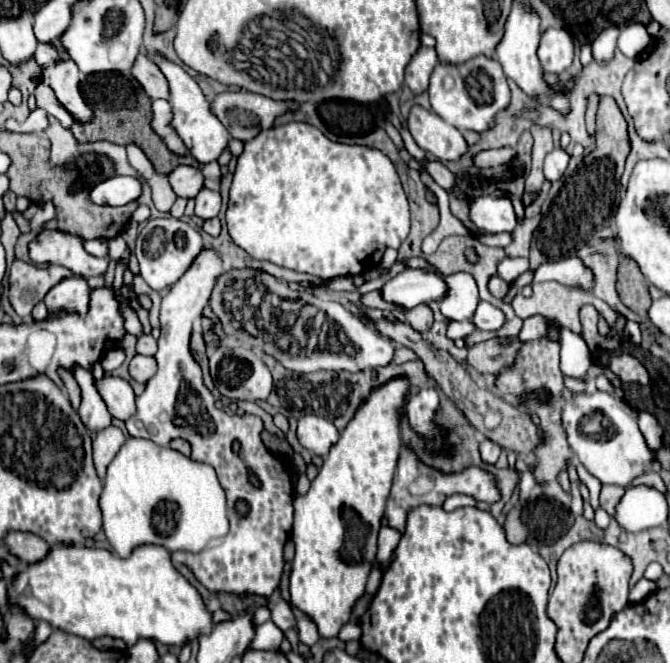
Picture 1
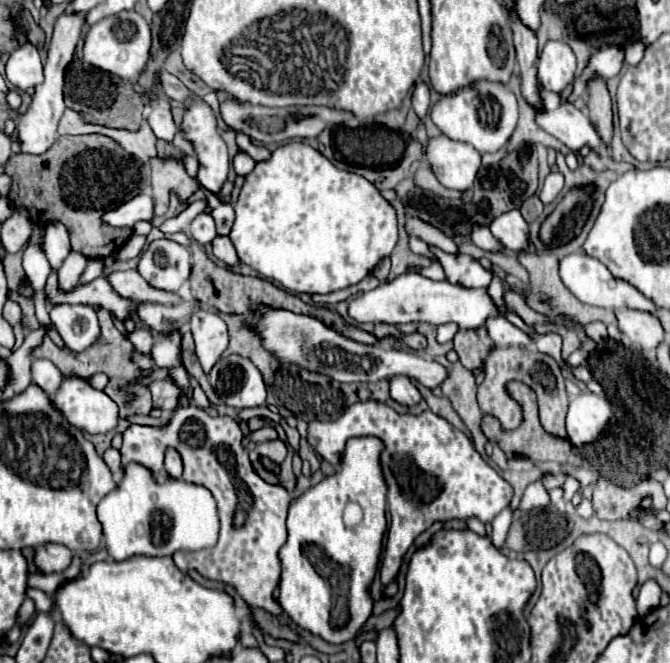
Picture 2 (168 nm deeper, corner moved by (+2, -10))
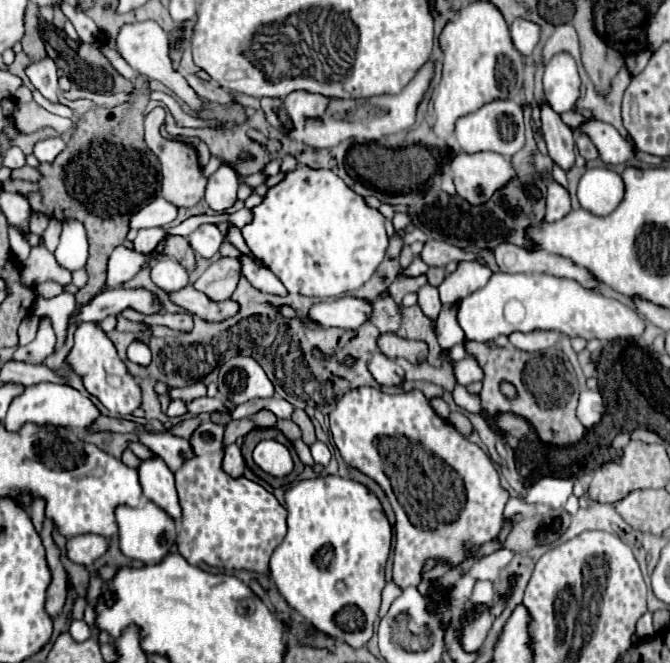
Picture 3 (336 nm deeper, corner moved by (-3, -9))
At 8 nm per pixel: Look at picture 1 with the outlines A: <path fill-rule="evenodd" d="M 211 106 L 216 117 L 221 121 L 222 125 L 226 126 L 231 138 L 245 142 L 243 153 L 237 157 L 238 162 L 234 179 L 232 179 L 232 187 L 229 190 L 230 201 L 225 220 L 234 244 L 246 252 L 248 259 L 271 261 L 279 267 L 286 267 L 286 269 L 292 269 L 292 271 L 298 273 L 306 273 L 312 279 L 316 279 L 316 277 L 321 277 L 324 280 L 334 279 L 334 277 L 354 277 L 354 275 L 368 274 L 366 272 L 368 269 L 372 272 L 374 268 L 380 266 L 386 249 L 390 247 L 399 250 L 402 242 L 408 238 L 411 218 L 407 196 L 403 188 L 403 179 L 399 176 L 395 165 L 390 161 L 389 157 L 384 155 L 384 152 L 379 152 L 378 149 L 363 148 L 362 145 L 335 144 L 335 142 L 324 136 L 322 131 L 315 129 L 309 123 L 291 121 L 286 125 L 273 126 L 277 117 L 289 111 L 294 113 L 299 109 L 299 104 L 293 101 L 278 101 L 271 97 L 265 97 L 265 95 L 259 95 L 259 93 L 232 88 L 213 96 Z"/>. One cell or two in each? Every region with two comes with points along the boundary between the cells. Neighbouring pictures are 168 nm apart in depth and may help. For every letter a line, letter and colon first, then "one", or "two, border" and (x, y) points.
A: two, border (273, 126), (261, 130), (245, 142)

